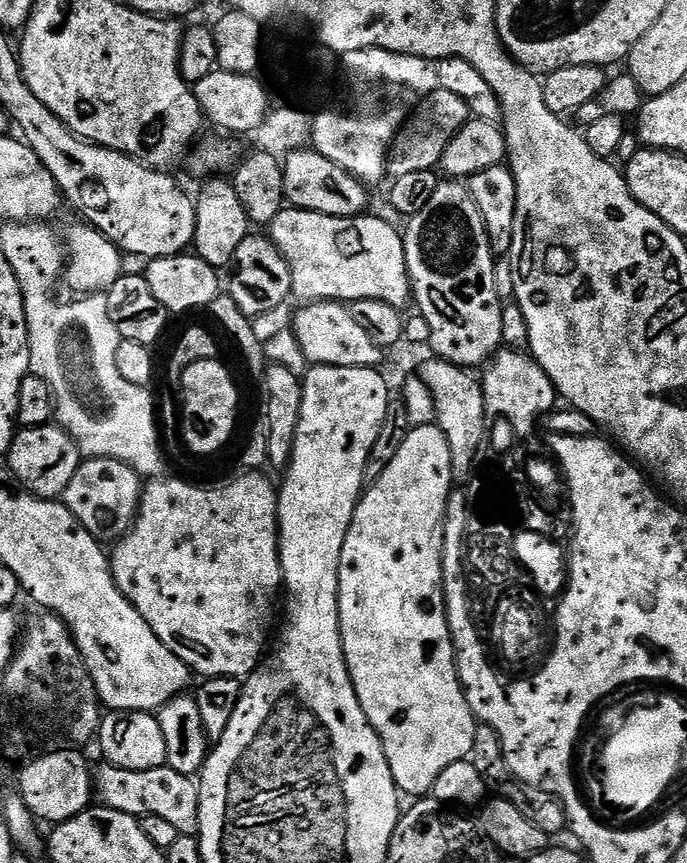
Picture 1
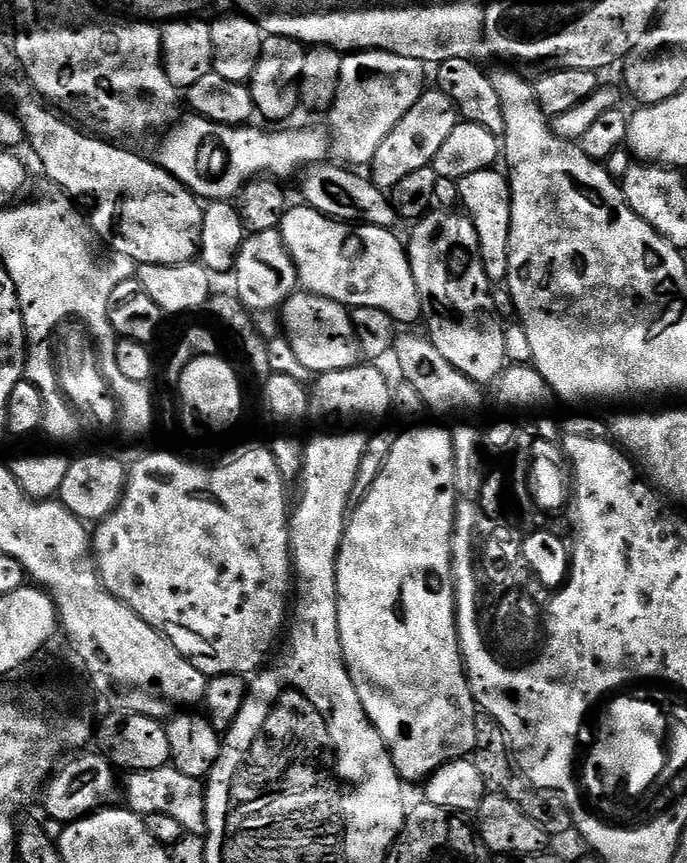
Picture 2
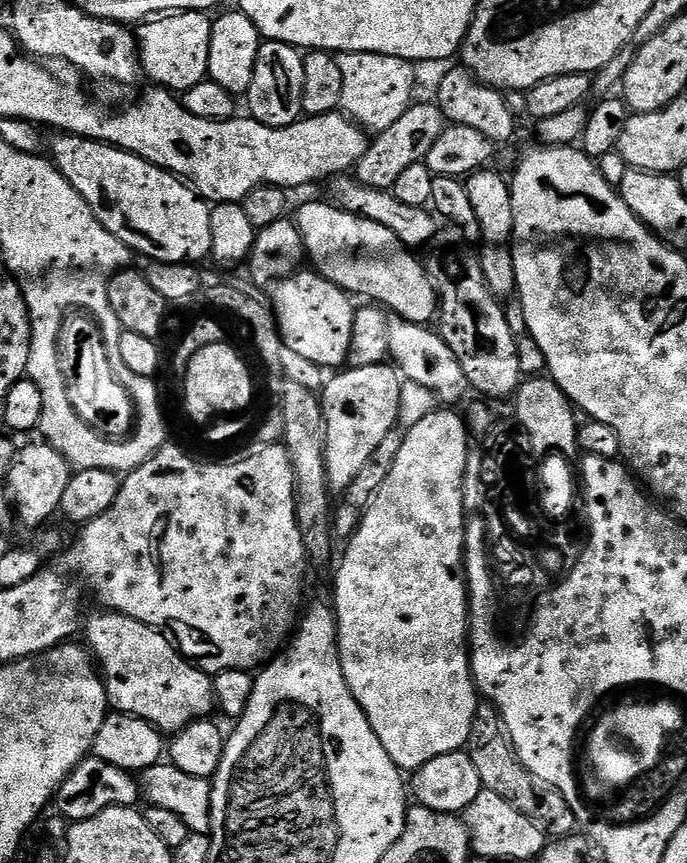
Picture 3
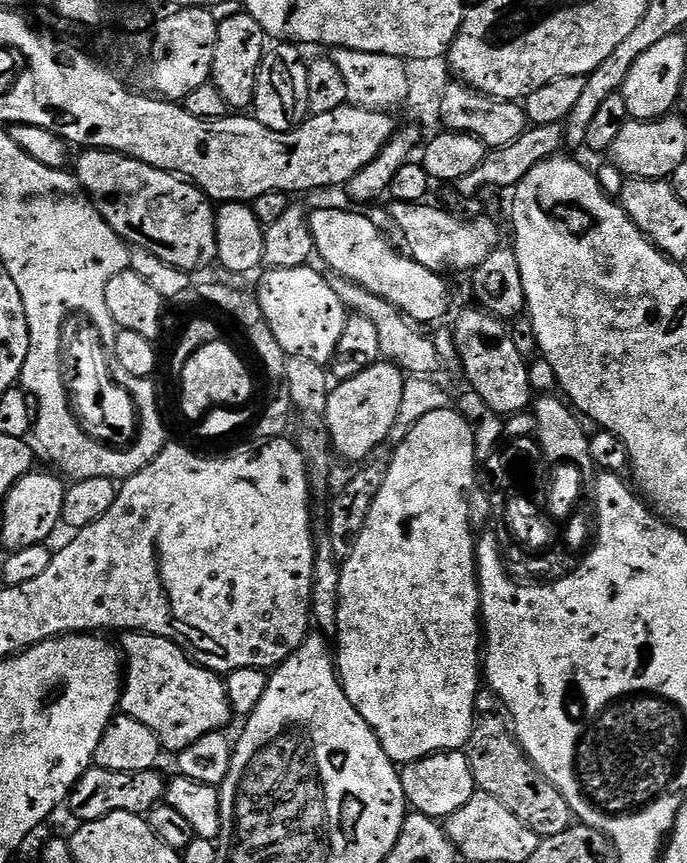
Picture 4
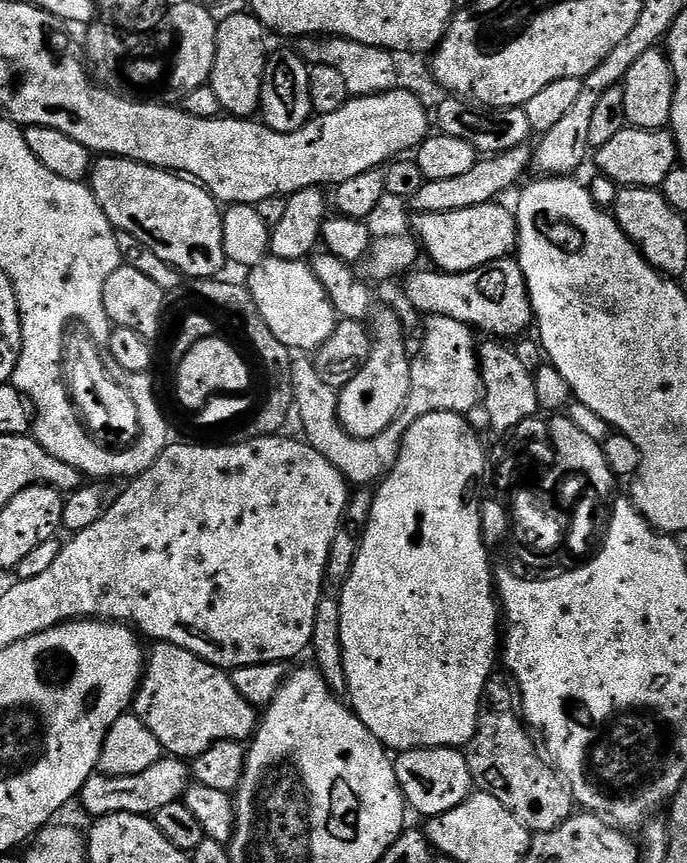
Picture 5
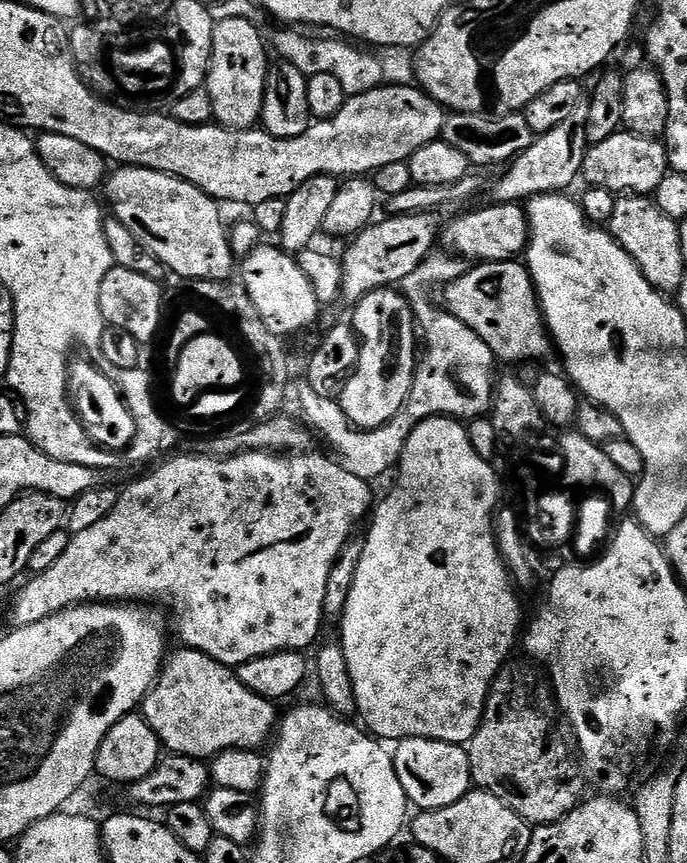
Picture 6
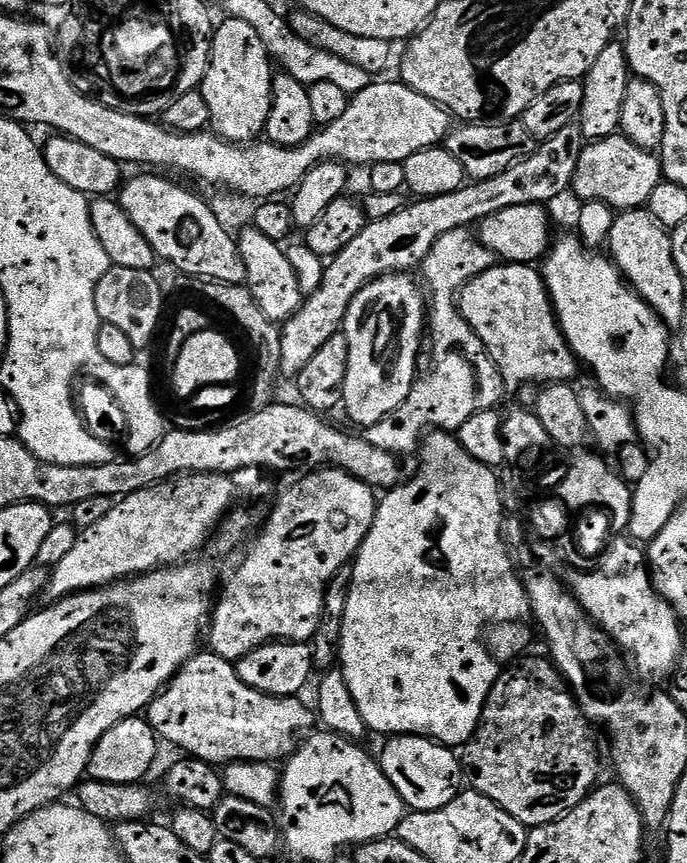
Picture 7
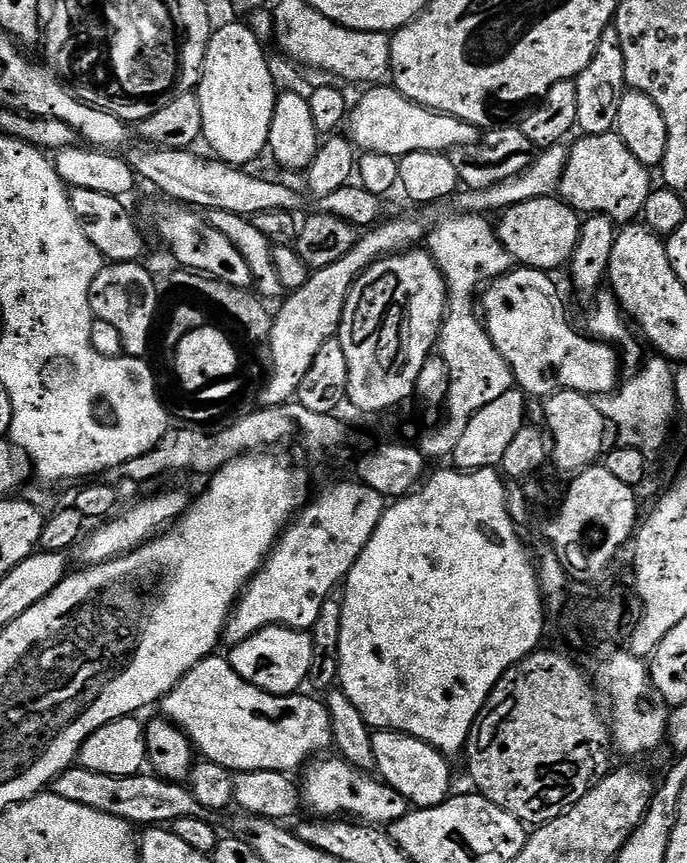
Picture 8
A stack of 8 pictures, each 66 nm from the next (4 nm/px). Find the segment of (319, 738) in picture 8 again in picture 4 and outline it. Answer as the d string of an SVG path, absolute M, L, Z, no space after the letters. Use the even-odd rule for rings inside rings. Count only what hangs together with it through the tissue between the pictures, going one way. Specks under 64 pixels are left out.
M131 630L119 639L122 649L119 711L148 727L165 753L178 754L206 734L224 732L227 724L234 720L224 680L209 668L195 663L175 642Z

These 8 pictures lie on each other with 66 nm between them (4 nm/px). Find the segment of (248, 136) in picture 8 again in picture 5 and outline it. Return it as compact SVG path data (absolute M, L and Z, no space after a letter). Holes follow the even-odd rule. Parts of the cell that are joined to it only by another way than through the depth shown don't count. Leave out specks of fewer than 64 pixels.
M247 11L226 18L216 30L216 57L210 77L210 86L218 97L221 113L232 118L252 118L260 111L262 78L266 70L269 49L264 49L266 29Z

